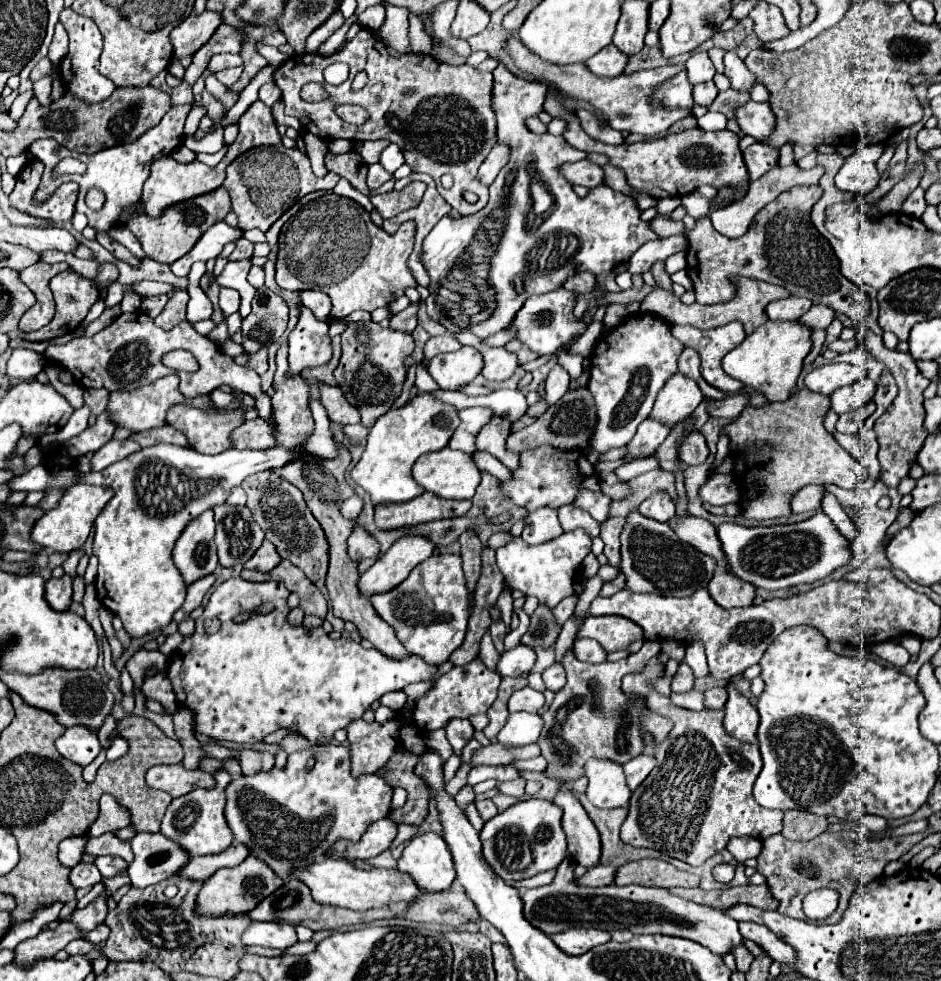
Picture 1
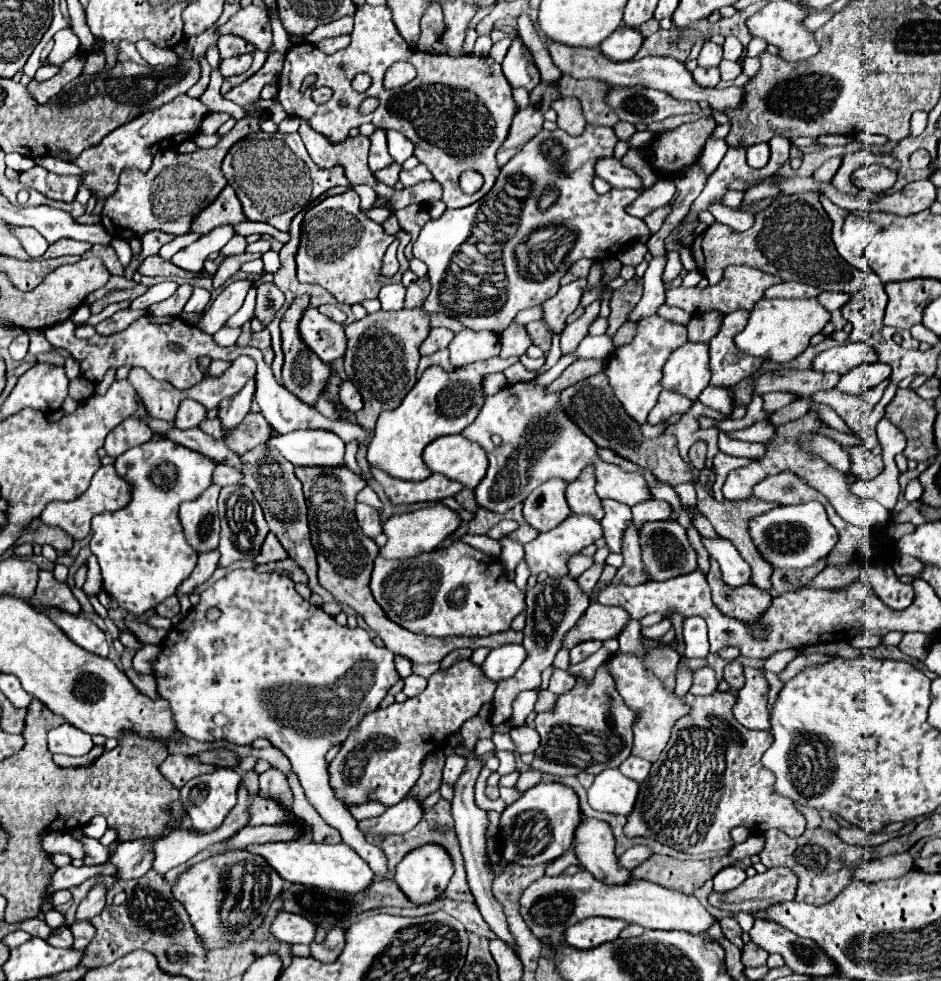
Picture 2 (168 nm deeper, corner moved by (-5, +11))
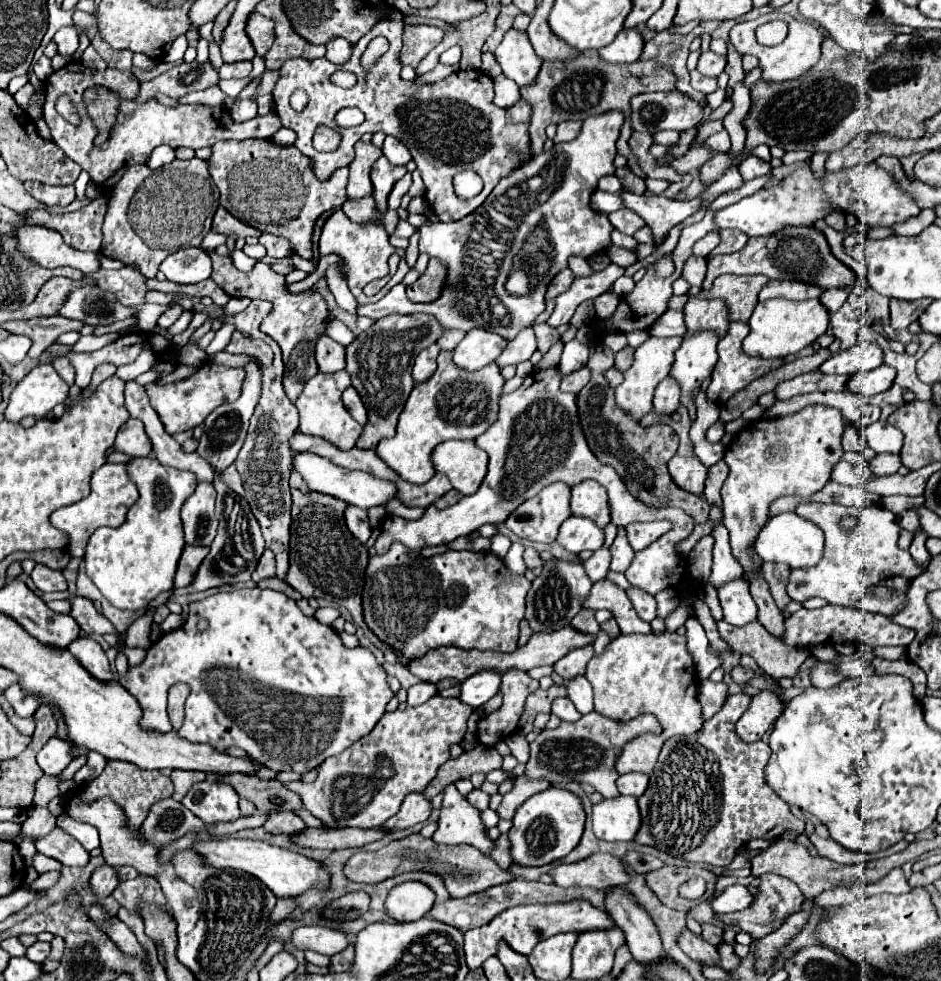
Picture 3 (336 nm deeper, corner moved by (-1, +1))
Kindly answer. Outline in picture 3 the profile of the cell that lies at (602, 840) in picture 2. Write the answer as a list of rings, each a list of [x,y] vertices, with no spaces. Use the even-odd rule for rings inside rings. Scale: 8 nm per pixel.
[[[610,887],[604,907],[624,931],[634,959],[640,959],[640,963],[652,963],[652,959],[662,959],[666,955],[656,925],[626,887]]]

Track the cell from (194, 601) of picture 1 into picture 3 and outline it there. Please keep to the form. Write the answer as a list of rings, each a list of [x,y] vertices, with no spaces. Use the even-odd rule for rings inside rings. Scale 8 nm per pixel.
[[[184,547],[176,571],[176,587],[188,587],[194,581],[198,567],[202,565],[206,555],[208,555],[208,547]]]

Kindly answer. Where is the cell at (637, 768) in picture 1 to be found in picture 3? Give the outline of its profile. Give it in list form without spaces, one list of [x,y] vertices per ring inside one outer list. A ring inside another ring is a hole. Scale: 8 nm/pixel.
[[[626,773],[626,775],[618,777],[616,785],[618,785],[618,791],[622,795],[640,797],[648,787],[648,775],[644,775],[644,773]]]

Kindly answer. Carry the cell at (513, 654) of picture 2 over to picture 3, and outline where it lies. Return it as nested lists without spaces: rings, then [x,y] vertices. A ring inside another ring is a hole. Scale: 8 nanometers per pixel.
[[[494,669],[478,671],[476,675],[470,675],[462,683],[460,699],[472,707],[480,707],[500,691],[500,685],[502,685],[502,673],[500,671],[494,671]]]

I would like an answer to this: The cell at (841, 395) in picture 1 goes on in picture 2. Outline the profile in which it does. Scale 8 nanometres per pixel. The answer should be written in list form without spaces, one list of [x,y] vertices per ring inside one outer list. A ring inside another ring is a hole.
[[[882,361],[860,365],[860,367],[848,371],[846,375],[842,375],[842,379],[836,387],[844,393],[860,395],[862,391],[866,391],[870,387],[876,387],[882,381],[886,381],[890,377],[890,373],[892,373],[892,367],[888,363],[882,363]]]

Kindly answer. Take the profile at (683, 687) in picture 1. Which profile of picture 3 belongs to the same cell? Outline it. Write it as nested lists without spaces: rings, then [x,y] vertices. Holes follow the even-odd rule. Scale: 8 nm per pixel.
[[[700,681],[698,685],[698,699],[702,705],[702,717],[710,719],[720,707],[724,705],[728,687],[726,683],[712,683],[712,681]]]

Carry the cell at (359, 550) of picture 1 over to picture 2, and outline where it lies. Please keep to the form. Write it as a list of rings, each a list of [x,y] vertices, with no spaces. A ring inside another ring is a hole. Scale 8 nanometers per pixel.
[[[358,503],[356,505],[356,521],[360,525],[360,529],[368,535],[368,537],[376,537],[382,533],[382,527],[380,527],[380,515],[374,507],[370,505],[364,505],[364,503]]]

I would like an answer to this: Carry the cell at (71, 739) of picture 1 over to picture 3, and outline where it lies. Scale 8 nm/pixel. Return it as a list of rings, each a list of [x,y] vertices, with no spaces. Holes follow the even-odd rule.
[[[52,737],[38,753],[38,765],[46,775],[60,775],[62,769],[72,761],[74,743],[68,739]]]

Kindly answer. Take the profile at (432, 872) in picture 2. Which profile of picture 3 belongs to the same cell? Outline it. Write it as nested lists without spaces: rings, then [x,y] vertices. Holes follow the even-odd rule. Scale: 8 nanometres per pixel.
[[[422,881],[396,885],[386,899],[386,913],[396,921],[418,921],[434,907],[436,893]]]

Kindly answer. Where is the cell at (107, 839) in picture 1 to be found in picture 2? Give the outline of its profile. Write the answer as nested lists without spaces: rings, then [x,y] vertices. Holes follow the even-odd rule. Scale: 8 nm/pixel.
[[[48,831],[40,837],[40,847],[44,853],[66,853],[72,859],[82,859],[82,847],[78,841],[72,841],[72,835],[68,831]]]

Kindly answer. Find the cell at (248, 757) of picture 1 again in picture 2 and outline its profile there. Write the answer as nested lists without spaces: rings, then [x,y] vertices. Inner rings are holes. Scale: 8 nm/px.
[[[268,769],[260,775],[260,795],[276,799],[286,811],[292,811],[292,789],[288,785],[288,779],[278,769]]]

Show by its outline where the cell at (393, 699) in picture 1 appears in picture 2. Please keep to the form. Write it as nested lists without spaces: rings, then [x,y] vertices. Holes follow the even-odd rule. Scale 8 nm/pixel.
[[[410,675],[406,677],[406,685],[404,685],[404,693],[406,697],[416,697],[418,693],[422,693],[428,685],[428,679],[420,677],[420,675]]]

